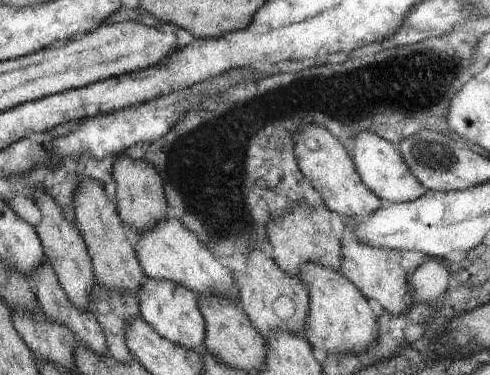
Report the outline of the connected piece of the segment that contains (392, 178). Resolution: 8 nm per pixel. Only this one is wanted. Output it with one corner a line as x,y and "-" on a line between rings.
357,133
353,135
353,139
349,139
354,146
354,150
349,153
351,161
355,163
355,169
361,178
361,183
372,191
379,199
387,202
387,204
409,203
419,199
423,193
423,186
418,179
413,177
409,171
409,167
403,161
401,153
397,150
397,146
385,140
379,135
371,133

